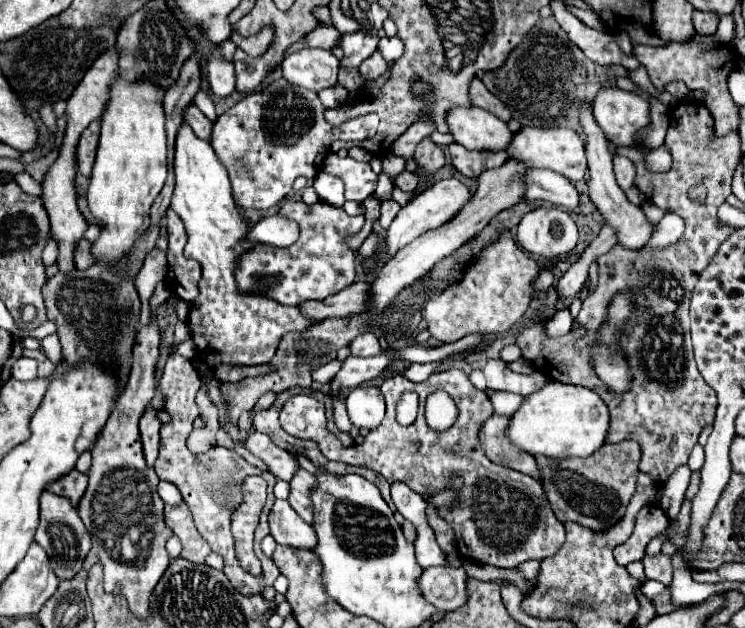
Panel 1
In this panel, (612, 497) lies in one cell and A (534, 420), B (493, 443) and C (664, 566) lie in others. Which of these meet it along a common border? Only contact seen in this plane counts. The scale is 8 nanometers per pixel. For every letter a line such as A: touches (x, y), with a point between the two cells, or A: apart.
A: touches (570, 457)
B: touches (539, 469)
C: apart

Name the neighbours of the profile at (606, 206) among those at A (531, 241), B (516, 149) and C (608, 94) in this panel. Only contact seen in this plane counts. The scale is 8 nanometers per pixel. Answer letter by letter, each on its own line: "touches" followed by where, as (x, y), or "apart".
A: apart
B: touches (584, 151)
C: touches (599, 126)

